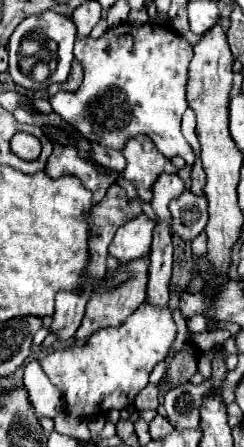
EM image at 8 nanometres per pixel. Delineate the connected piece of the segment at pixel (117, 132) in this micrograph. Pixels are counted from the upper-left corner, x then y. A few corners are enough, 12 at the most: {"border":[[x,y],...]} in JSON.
{"border":[[151,22],[78,39],[84,81],[52,111],[100,147],[166,159],[192,45]]}

